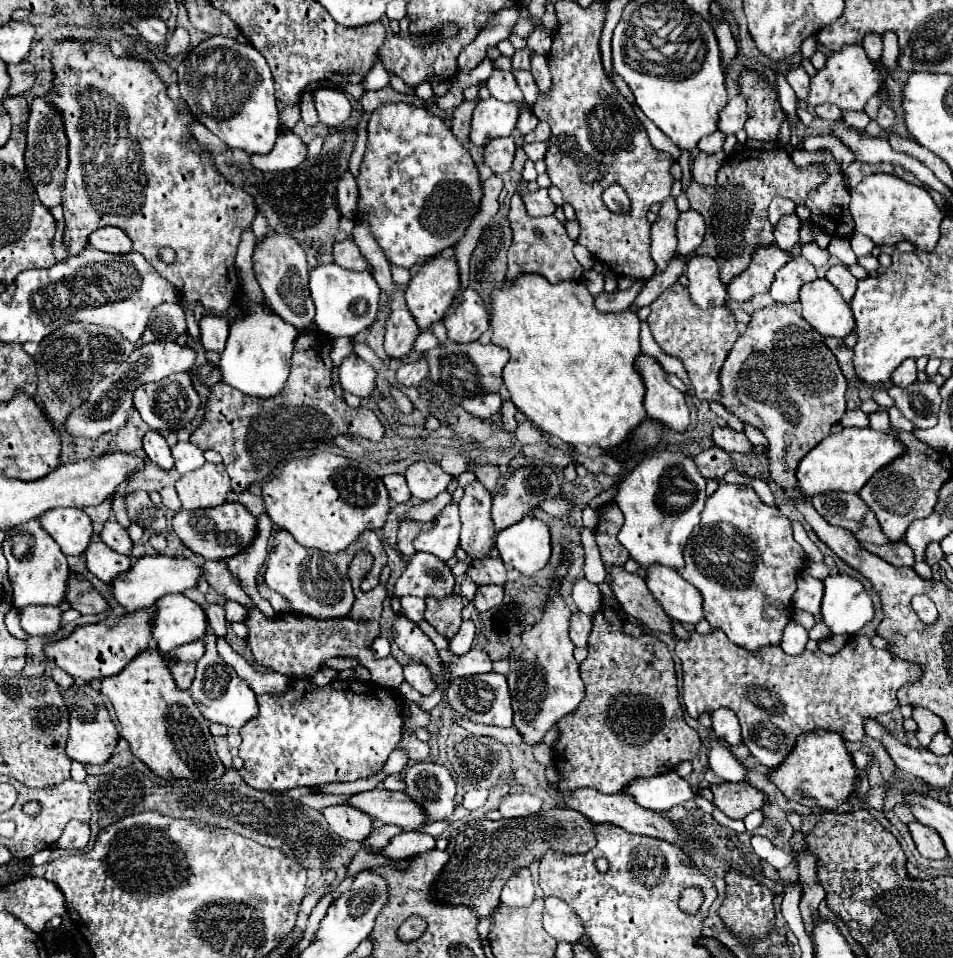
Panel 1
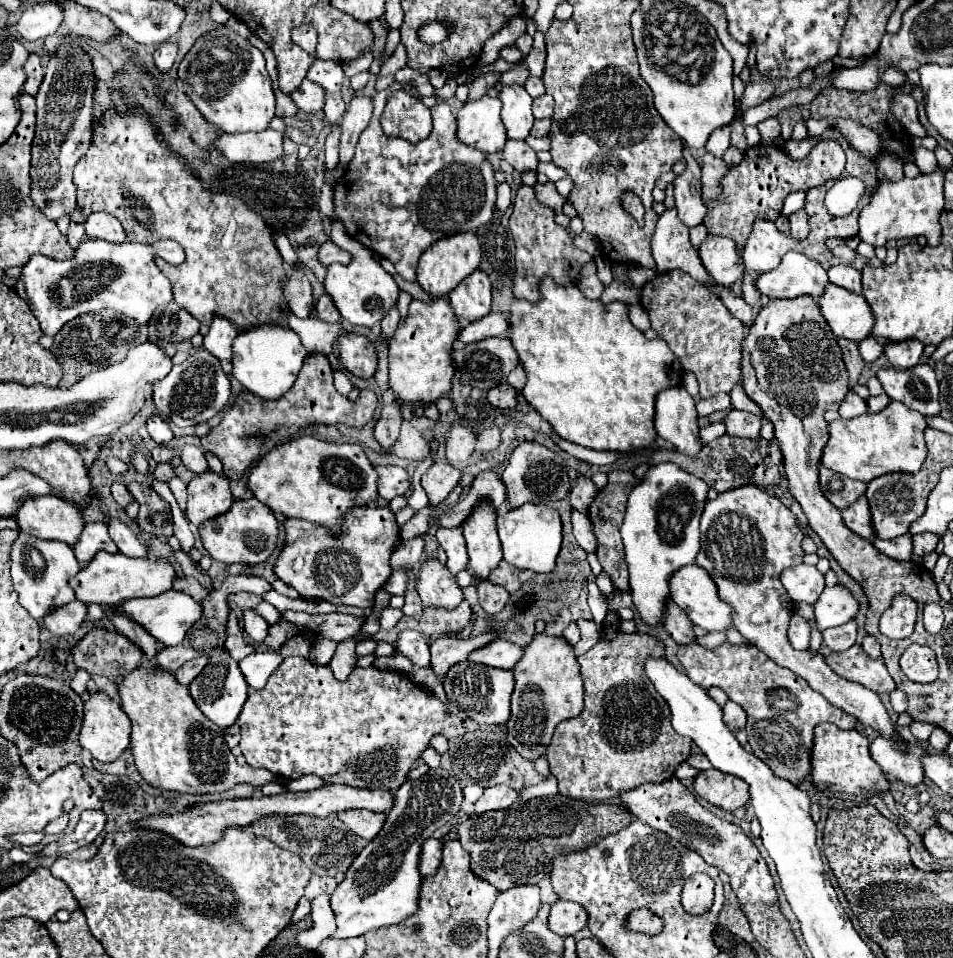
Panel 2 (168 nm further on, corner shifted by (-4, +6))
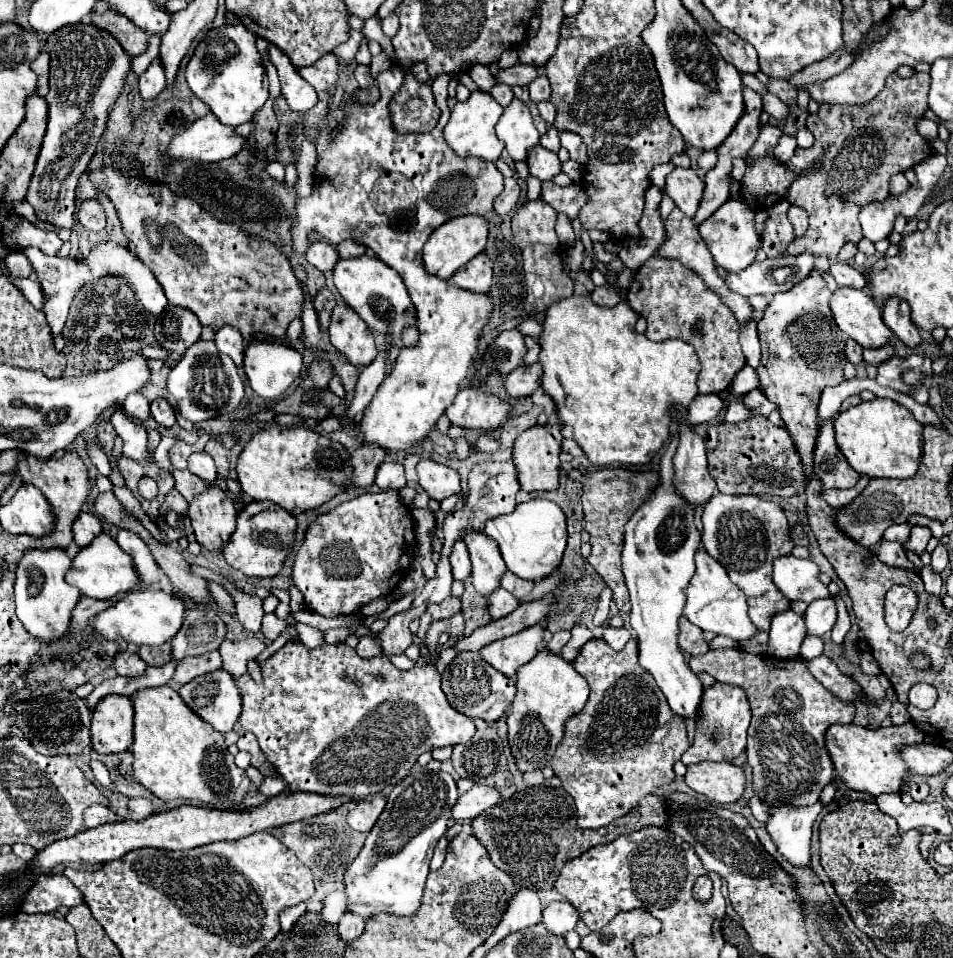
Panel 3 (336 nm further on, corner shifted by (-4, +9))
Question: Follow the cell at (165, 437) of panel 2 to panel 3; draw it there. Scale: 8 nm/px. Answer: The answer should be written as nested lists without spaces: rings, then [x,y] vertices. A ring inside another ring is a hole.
[[[154,399],[152,401],[152,417],[164,427],[172,427],[176,423],[174,407],[166,399]]]

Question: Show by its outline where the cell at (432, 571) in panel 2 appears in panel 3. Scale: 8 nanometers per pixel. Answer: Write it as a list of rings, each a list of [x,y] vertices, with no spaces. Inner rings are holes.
[[[448,597],[442,603],[430,603],[426,613],[420,617],[420,633],[416,633],[416,635],[424,641],[426,639],[426,631],[428,631],[432,621],[448,619],[448,617],[456,615],[458,611],[460,611],[460,599],[458,597]]]

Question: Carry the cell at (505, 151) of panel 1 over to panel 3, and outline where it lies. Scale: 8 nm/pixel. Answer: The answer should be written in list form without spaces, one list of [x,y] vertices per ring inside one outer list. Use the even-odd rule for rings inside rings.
[[[542,145],[530,151],[528,167],[530,167],[530,173],[540,181],[550,181],[558,173],[562,173],[562,161],[558,159],[558,155],[552,151],[546,151]]]

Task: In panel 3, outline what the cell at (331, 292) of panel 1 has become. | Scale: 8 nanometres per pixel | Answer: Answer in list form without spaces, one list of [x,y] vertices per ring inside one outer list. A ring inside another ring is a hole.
[[[368,255],[340,259],[334,267],[334,283],[342,299],[368,323],[368,327],[382,335],[390,335],[394,343],[400,343],[404,327],[416,325],[416,309],[400,273],[380,259]]]

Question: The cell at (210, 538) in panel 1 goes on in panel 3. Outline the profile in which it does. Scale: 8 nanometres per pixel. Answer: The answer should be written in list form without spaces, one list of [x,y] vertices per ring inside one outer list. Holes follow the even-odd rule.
[[[252,501],[238,513],[238,527],[234,531],[234,539],[230,539],[230,547],[226,547],[222,555],[228,565],[248,577],[276,577],[282,571],[284,559],[292,549],[296,527],[296,517],[280,505]]]

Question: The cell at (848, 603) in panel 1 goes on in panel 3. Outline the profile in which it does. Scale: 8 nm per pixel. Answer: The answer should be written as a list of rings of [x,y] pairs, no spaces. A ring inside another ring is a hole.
[[[818,599],[814,603],[808,605],[808,609],[804,611],[804,621],[806,621],[806,629],[808,635],[816,635],[822,637],[828,631],[832,631],[834,623],[836,623],[836,607],[832,599]]]

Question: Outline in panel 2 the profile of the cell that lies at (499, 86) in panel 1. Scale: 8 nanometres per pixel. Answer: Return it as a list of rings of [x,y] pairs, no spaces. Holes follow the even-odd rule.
[[[512,84],[504,86],[500,92],[502,108],[502,122],[508,130],[508,138],[524,140],[532,128],[532,96],[526,92],[524,86]]]

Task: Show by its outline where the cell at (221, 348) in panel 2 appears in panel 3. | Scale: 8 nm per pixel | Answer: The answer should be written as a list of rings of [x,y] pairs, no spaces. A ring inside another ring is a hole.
[[[222,327],[222,331],[216,333],[214,343],[216,343],[216,347],[218,347],[224,355],[228,355],[238,367],[242,367],[246,343],[244,343],[244,337],[240,335],[238,329],[234,329],[234,327]]]

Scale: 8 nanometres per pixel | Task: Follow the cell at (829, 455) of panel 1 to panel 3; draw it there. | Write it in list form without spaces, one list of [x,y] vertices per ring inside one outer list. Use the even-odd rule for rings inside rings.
[[[876,397],[874,401],[862,401],[860,405],[842,411],[834,419],[834,427],[840,451],[860,475],[864,473],[868,477],[906,479],[918,471],[924,445],[924,427],[912,417],[912,413],[904,405],[880,397]]]

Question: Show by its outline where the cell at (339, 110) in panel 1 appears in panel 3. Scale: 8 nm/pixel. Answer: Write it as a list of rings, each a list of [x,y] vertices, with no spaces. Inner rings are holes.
[[[270,45],[270,61],[278,67],[282,95],[284,95],[288,107],[294,109],[294,111],[298,111],[298,113],[310,111],[316,105],[316,101],[318,101],[318,95],[316,95],[314,87],[310,87],[296,73],[294,65],[290,63],[290,59],[276,45]]]

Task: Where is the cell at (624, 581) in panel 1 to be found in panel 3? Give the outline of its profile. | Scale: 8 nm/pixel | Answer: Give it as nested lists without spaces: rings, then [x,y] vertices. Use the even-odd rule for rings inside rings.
[[[680,619],[680,647],[682,651],[686,651],[688,655],[702,655],[708,653],[710,647],[702,637],[702,629],[698,629],[696,625],[692,625],[688,619]]]

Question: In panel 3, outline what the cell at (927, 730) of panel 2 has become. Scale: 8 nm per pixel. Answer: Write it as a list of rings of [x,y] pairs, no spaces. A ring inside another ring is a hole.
[[[904,723],[900,727],[878,727],[866,729],[860,725],[832,725],[826,733],[826,747],[832,757],[834,769],[838,777],[856,791],[866,791],[872,797],[882,793],[900,793],[904,785],[904,777],[908,775],[908,765],[900,757],[900,751],[908,745],[924,743],[922,731],[914,727],[914,723]]]

